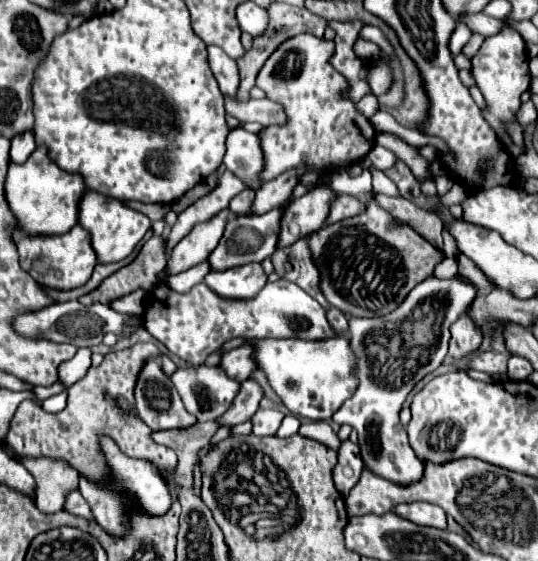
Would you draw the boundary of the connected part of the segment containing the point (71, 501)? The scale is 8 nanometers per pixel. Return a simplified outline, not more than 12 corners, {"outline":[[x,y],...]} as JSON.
{"outline":[[72,491],[64,509],[94,521],[88,503],[78,491]]}

